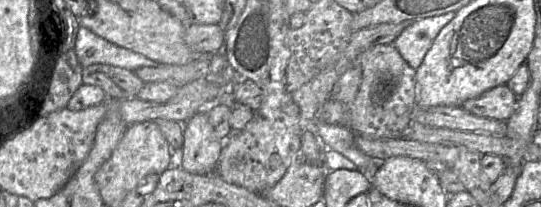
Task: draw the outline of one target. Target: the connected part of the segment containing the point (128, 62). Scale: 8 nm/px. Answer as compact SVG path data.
M79 26L74 49L82 67L101 63L135 71L143 66L156 67L160 64L143 54L111 43L84 26Z

